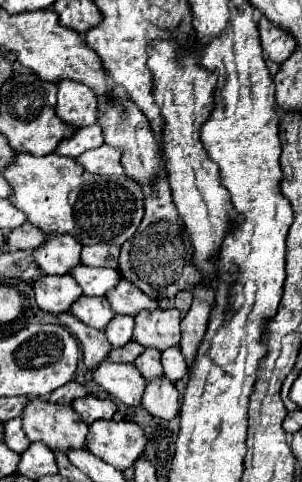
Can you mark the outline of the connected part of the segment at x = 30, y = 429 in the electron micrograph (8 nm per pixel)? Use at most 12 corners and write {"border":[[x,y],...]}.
{"border":[[78,381],[32,399],[22,413],[30,441],[82,449],[88,425],[70,405],[86,395]]}

